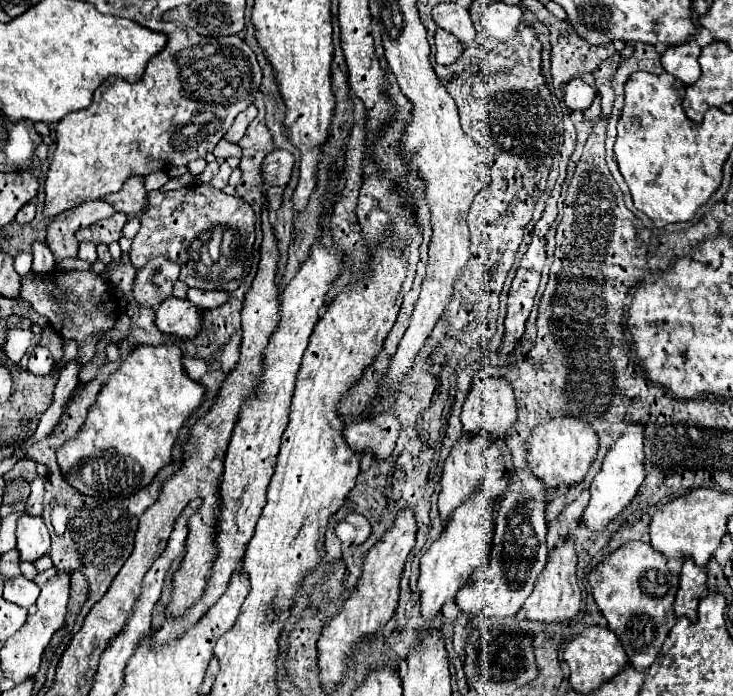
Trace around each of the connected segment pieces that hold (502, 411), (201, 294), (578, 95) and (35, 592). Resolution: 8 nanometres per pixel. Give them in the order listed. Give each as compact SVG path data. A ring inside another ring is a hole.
M481 369L473 379L471 391L467 395L467 401L465 401L463 413L461 413L461 423L463 423L465 435L473 437L473 435L487 431L493 439L507 439L509 431L513 431L515 421L517 421L517 405L515 405L511 385L499 377L493 377L489 373L489 369Z
M189 289L187 293L189 301L195 303L201 309L213 309L213 307L221 307L227 303L229 293L225 291L201 291L201 289Z
M575 77L565 85L563 101L571 111L587 109L593 103L593 99L595 99L595 89L589 83L585 83L581 77Z
M19 575L19 577L7 579L3 597L7 601L11 601L11 603L21 605L21 607L31 607L31 605L35 605L35 601L39 597L39 587L33 581L29 581L23 575Z

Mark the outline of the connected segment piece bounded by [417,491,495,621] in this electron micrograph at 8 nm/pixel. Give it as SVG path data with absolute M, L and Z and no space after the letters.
M479 491L473 499L467 499L465 505L457 507L453 513L451 523L445 527L441 537L431 545L431 549L421 557L421 575L419 575L419 591L421 591L421 615L427 621L433 621L441 611L443 605L455 601L457 591L469 583L473 573L483 567L489 559L491 545L493 545L493 499Z

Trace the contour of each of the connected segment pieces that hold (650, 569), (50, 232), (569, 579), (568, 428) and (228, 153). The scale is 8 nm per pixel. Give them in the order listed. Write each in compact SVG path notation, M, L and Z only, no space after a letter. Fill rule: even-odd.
M629 541L611 553L609 559L599 563L595 571L591 571L589 583L595 603L605 615L609 629L623 643L631 667L637 671L647 671L647 667L657 659L671 627L677 623L673 601L679 579L669 573L665 557L649 543Z
M87 201L75 209L69 209L47 227L47 245L55 255L55 261L63 261L67 257L77 257L79 243L75 239L75 231L83 227L91 227L93 223L115 215L115 207L107 201Z
M565 541L563 545L555 547L549 553L545 571L543 571L541 579L537 579L535 591L525 601L523 609L525 609L527 621L545 623L545 625L565 623L565 621L571 621L579 615L579 611L581 611L581 589L577 585L577 555L575 555L575 547L571 541Z
M553 419L549 423L539 423L525 443L533 475L537 475L537 479L545 485L545 489L551 489L579 485L585 479L591 463L595 461L599 437L589 425L577 423L577 419Z
M221 139L217 143L217 147L213 149L213 155L215 157L223 157L223 159L227 159L227 157L241 157L241 147L233 145L233 143L225 141L225 139Z

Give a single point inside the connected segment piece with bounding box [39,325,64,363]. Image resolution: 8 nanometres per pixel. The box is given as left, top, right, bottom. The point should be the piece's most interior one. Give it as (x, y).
(50, 339)

